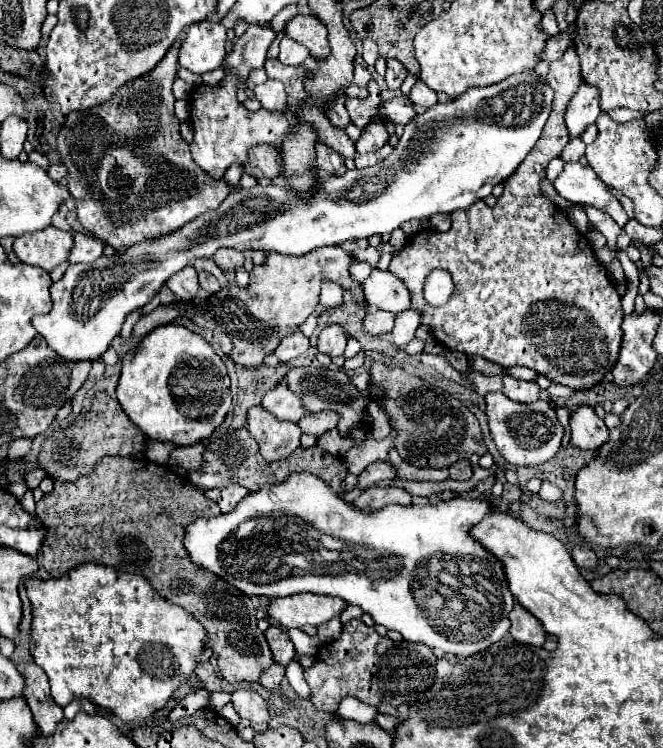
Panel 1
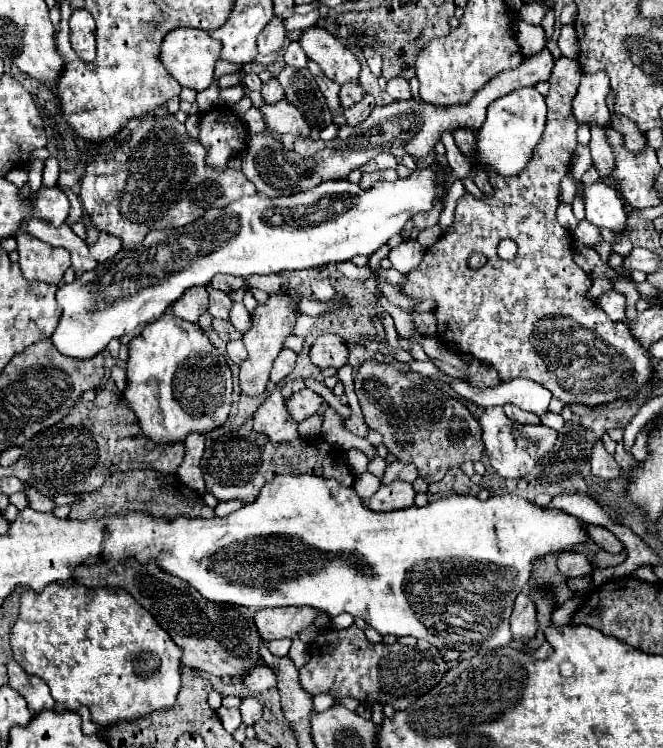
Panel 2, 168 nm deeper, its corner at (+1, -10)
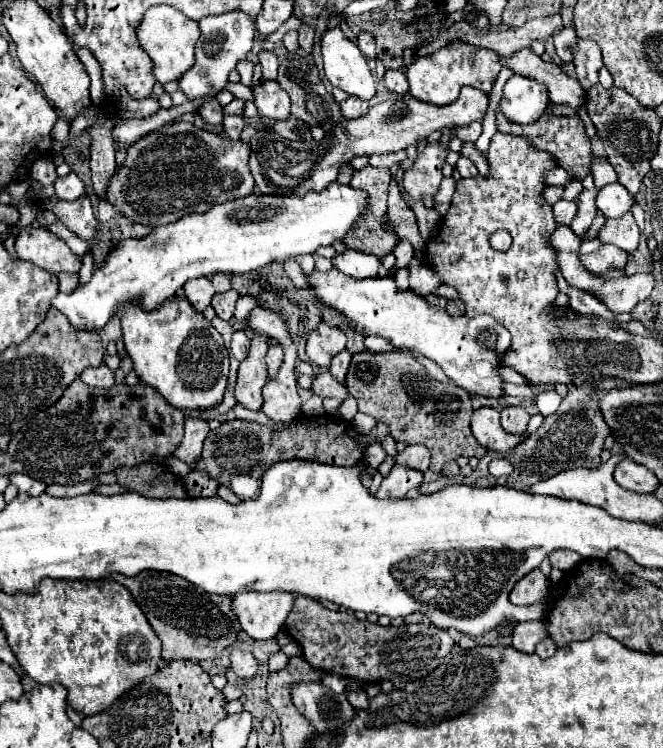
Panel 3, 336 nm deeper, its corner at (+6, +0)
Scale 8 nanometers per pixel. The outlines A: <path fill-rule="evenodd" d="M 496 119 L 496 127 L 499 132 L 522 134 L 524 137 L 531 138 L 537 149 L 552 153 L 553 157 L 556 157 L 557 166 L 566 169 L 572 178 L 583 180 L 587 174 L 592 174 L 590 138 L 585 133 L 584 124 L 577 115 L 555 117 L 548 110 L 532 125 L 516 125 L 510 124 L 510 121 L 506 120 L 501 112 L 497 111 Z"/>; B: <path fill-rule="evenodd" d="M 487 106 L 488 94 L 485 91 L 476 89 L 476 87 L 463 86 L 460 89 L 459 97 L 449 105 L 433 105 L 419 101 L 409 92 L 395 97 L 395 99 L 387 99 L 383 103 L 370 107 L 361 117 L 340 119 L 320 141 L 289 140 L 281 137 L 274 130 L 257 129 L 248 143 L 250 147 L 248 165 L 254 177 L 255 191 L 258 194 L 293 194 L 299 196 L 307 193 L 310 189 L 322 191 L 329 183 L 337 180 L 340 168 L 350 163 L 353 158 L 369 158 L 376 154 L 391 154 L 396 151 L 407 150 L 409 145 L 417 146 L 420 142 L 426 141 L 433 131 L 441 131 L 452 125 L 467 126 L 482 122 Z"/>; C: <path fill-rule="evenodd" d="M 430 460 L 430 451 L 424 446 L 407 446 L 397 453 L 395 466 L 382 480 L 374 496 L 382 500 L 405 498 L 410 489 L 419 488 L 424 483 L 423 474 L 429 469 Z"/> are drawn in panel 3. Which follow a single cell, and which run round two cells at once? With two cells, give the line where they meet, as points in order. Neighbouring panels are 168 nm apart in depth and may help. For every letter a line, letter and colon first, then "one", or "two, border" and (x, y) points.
A: one
B: one
C: two, border (395, 465), (408, 466), (422, 474)

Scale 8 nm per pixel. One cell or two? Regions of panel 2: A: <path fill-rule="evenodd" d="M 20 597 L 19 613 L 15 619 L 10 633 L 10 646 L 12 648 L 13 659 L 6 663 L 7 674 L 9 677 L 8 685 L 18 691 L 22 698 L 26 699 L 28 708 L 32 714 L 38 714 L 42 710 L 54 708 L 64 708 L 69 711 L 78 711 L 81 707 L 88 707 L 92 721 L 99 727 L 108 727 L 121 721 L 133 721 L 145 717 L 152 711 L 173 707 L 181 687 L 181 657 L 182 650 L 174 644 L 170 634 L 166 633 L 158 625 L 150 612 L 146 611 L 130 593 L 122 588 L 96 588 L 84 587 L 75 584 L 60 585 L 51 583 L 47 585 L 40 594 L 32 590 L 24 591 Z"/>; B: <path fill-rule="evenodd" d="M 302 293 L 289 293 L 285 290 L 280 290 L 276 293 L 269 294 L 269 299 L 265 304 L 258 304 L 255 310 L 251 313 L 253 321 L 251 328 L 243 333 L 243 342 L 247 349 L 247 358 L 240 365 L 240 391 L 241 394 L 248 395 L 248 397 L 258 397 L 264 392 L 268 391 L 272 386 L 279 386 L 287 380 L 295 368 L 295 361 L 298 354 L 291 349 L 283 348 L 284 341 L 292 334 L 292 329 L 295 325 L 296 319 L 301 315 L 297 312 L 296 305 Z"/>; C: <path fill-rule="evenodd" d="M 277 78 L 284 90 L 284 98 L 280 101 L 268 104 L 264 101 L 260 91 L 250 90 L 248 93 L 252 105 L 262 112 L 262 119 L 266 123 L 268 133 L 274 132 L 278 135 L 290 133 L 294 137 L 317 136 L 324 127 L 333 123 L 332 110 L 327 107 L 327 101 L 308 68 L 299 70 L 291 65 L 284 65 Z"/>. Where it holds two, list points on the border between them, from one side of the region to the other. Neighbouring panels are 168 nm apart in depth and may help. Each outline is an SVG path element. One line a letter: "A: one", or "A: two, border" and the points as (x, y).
A: two, border (12, 659), (47, 685), (53, 700), (58, 706)
B: two, border (283, 348), (272, 363), (268, 375), (270, 385)
C: two, border (284, 98), (298, 109), (299, 113), (308, 123), (312, 135)

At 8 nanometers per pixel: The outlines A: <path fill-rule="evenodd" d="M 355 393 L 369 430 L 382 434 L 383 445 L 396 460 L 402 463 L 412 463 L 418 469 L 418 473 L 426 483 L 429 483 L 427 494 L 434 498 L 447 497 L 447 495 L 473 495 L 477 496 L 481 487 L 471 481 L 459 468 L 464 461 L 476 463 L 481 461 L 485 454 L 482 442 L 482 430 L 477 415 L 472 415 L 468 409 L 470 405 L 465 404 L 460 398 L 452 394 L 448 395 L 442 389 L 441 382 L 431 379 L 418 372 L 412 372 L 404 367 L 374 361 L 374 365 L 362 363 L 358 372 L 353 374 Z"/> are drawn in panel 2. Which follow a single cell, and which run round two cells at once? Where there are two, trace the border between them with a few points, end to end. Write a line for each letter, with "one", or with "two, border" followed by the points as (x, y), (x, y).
A: two, border (458, 468), (453, 467), (439, 480), (429, 483)

